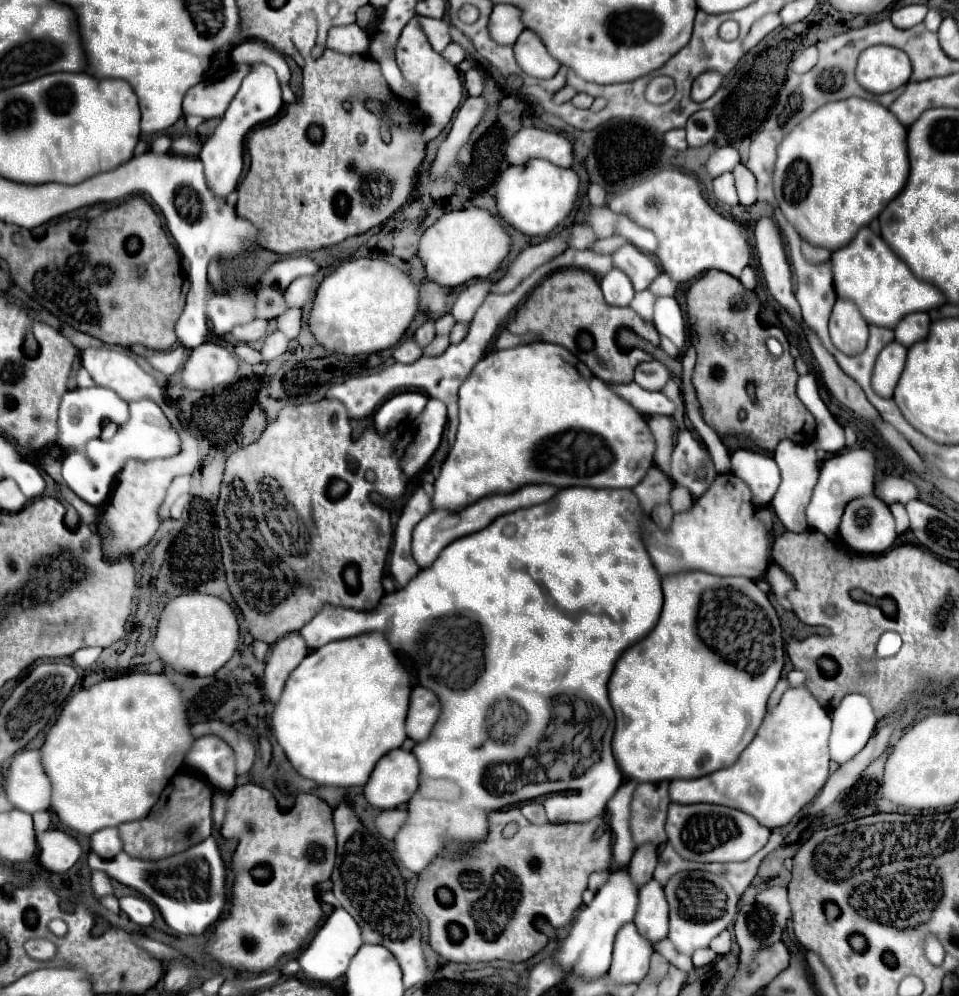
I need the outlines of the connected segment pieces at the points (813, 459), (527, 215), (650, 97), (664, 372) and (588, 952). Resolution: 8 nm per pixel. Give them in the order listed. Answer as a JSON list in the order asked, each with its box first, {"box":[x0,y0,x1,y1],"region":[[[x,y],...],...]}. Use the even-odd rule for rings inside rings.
[{"box":[771,439,819,531],"region":[[[783,439],[777,449],[775,449],[775,461],[779,465],[779,471],[781,471],[781,485],[779,485],[779,491],[775,493],[771,505],[777,513],[777,517],[781,519],[781,523],[789,529],[789,531],[805,531],[809,525],[807,525],[807,517],[805,517],[805,509],[809,505],[809,499],[811,499],[811,493],[817,485],[817,479],[819,479],[819,459],[817,459],[817,451],[813,445],[799,445],[791,439]]]},{"box":[497,159,579,235],"region":[[[531,159],[525,165],[507,167],[497,179],[499,215],[525,235],[549,235],[569,217],[579,193],[579,175],[573,169],[551,165],[551,161]]]},{"box":[645,75,675,103],"region":[[[665,75],[653,77],[645,91],[645,97],[651,103],[667,103],[673,95],[675,95],[675,81],[671,81],[671,77]]]},{"box":[635,361,673,391],"region":[[[659,361],[639,363],[635,369],[635,383],[639,383],[643,389],[649,391],[661,391],[671,377],[673,375],[669,373],[669,369]]]},{"box":[553,867,639,977],"region":[[[627,867],[623,869],[611,869],[611,877],[607,879],[607,885],[597,891],[595,899],[587,909],[581,909],[575,917],[575,923],[571,927],[569,937],[559,945],[559,949],[553,953],[557,963],[565,969],[573,969],[581,977],[601,977],[611,967],[611,951],[617,931],[633,921],[637,913],[639,903],[639,887],[631,881],[631,875],[627,873]]]}]

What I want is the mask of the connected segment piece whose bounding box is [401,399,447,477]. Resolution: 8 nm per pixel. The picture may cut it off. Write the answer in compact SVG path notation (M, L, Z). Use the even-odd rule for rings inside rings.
M429 399L423 413L417 417L417 435L413 443L407 447L405 457L401 459L407 477L419 473L431 459L443 437L445 423L447 423L447 407L437 399Z

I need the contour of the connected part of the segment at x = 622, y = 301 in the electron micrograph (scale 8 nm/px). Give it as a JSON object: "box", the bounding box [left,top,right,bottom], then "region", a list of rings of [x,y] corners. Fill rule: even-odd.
{"box":[601,267,635,305],"region":[[[613,267],[603,279],[601,279],[601,289],[605,295],[605,301],[609,305],[629,305],[631,299],[635,297],[635,289],[631,279],[617,267]]]}

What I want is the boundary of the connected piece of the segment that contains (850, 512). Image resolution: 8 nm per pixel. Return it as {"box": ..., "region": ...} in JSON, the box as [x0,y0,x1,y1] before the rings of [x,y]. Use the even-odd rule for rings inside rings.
{"box":[839,495,897,553],"region":[[[875,495],[853,499],[841,517],[839,537],[855,553],[881,553],[897,537],[893,515]]]}

